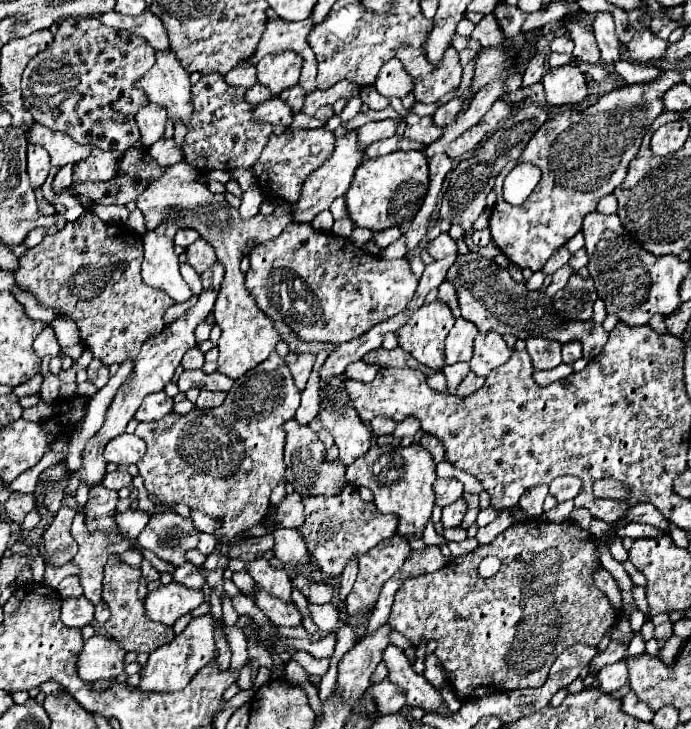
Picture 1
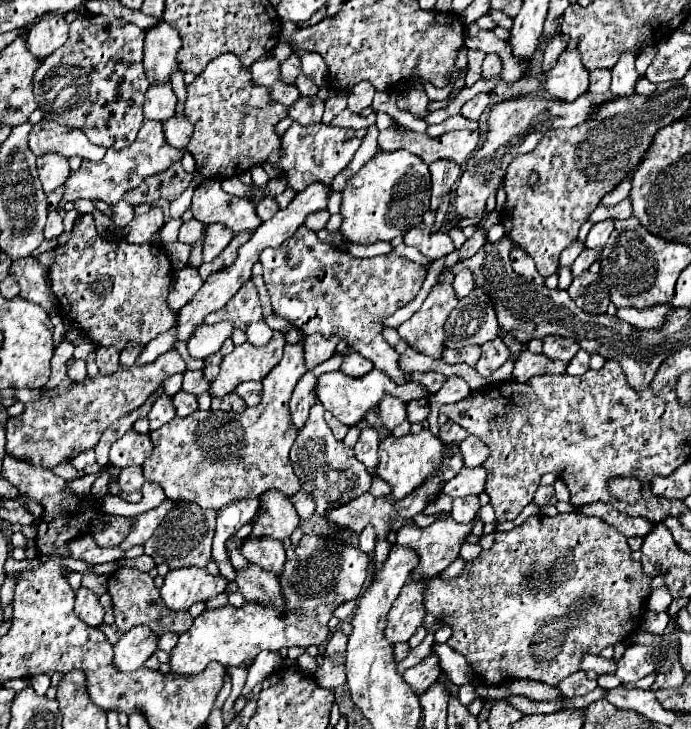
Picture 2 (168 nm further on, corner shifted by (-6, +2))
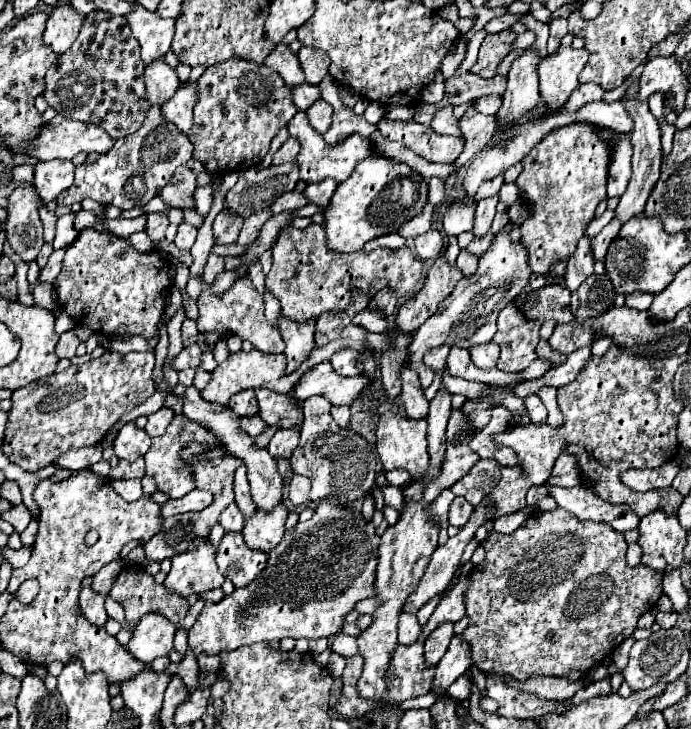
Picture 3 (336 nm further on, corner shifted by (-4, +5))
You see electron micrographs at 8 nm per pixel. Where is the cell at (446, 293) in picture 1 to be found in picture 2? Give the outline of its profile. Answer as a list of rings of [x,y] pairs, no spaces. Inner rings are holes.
[[[460,270],[456,274],[456,280],[454,280],[454,290],[456,290],[456,296],[462,300],[464,296],[470,294],[470,290],[474,288],[474,276],[470,270]]]

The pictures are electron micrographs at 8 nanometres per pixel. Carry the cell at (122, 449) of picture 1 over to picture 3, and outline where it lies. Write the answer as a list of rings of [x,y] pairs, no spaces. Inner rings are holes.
[[[126,423],[114,443],[114,455],[118,459],[136,461],[138,457],[144,457],[150,449],[150,435],[144,429],[138,429],[134,423]]]

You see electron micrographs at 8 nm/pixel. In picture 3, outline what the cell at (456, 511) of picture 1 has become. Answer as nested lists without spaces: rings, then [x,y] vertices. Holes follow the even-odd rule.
[[[456,497],[456,499],[452,501],[452,505],[450,505],[450,525],[454,525],[454,527],[464,527],[466,521],[470,519],[472,511],[474,511],[474,507],[472,507],[466,499]]]

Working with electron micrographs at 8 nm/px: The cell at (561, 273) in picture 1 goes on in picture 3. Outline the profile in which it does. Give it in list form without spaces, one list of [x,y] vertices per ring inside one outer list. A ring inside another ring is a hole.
[[[618,219],[610,221],[594,239],[592,239],[592,255],[594,255],[594,261],[602,261],[604,255],[606,255],[606,249],[610,245],[610,241],[618,235],[622,223]]]

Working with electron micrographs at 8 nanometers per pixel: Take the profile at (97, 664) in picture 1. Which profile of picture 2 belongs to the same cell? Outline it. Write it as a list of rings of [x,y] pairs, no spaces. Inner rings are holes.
[[[148,626],[132,628],[114,644],[114,666],[118,666],[120,672],[142,668],[144,662],[158,650],[158,640],[160,636]]]

